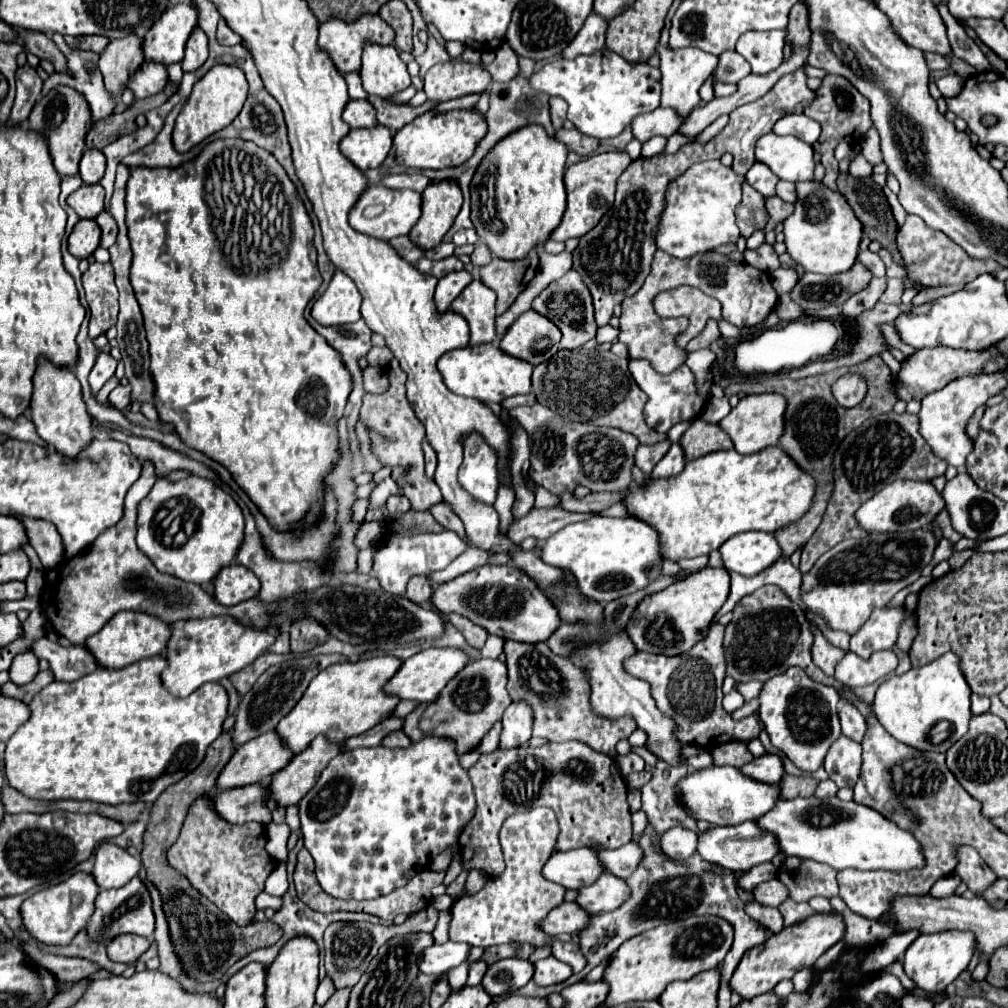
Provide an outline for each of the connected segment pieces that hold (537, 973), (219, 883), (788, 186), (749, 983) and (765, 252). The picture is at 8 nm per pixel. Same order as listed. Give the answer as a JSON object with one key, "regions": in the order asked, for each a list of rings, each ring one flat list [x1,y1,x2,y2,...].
{"regions":[[[548,956,548,958,542,958,534,964,534,982,538,986,550,986,550,984,558,984,558,982,564,982,570,974,572,974,572,968,568,968,568,964,556,960,554,956]],[[206,798,196,800,184,820,178,840,172,844,166,855,180,874,212,904,216,904,236,924,250,924,254,920,254,898,264,890,264,880,274,870,276,860,264,850,266,828,258,822,242,826,226,824,210,808]],[[778,182,778,188,776,188,776,194,780,196,780,194,784,194,786,198,786,202,790,202,790,204,796,204,796,200,798,200,798,194,796,194,796,184,792,184,792,182]],[[814,914,812,918,782,928,782,932,772,934,764,944,750,948,732,974,732,992,740,994,746,1000,770,992,780,980,792,978,798,970,812,966,818,956,822,956,832,944,844,938,844,922,838,914]],[[766,242,762,246,758,246,756,250,746,248,742,254,744,254,744,260,748,264,752,264,752,266,764,270,764,272,772,272,772,270,776,270,780,266,780,260,778,260,774,248,770,244,766,244]]]}

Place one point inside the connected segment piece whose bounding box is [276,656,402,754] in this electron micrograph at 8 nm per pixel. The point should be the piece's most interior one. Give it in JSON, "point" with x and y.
{"point":[346,699]}

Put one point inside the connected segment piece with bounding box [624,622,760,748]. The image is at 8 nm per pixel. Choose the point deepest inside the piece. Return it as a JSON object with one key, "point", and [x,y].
{"point":[688,688]}

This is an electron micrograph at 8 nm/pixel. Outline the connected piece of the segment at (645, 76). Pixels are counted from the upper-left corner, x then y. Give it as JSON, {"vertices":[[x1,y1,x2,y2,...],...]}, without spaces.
{"vertices":[[600,52,588,56,576,56,572,60,554,60,534,72,528,82,538,92,560,96,568,102,568,120,586,136,614,138,622,134,632,120,644,112,652,112,660,106,660,70,646,62,628,62,614,52]]}

